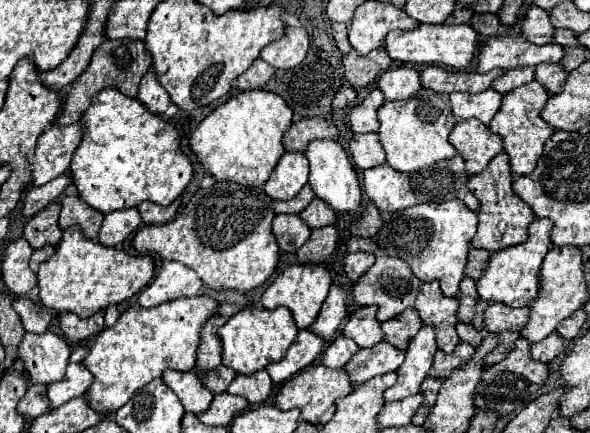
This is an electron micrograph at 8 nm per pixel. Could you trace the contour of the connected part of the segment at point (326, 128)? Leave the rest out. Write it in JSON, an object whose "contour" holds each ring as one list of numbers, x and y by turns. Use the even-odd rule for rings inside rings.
{"contour":[[308,117,300,123,294,123,290,131,284,137,286,151,300,151,304,153,304,147,316,139,332,139,336,141,340,137,340,131,332,121,326,121,322,117]]}

